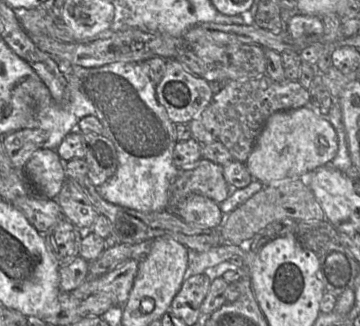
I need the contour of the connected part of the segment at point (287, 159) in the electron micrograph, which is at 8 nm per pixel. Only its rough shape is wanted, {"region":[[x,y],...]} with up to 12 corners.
{"region":[[309,106],[272,114],[245,164],[267,185],[331,164],[337,135]]}

